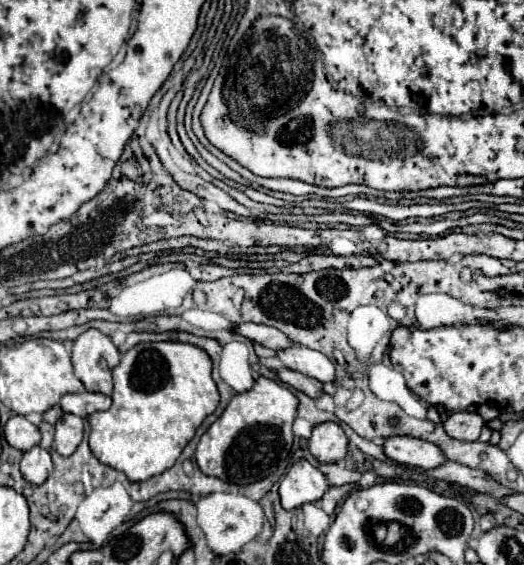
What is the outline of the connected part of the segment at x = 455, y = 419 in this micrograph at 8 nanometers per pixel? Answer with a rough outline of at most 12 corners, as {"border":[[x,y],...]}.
{"border":[[451,413],[445,433],[459,441],[477,441],[483,427],[501,431],[499,419],[479,413]]}

